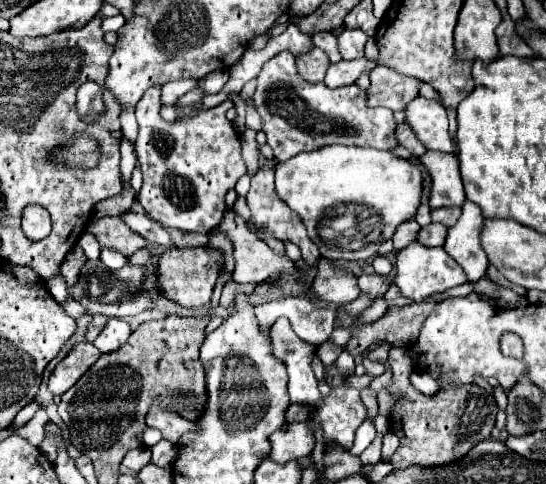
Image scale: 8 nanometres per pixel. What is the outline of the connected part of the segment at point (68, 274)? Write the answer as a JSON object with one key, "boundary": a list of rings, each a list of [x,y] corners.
{"boundary":[[[76,246],[70,252],[70,256],[66,256],[66,264],[62,264],[62,268],[60,268],[60,274],[66,280],[66,288],[72,288],[78,282],[78,274],[84,264],[86,264],[86,254],[82,252],[80,246]]]}

